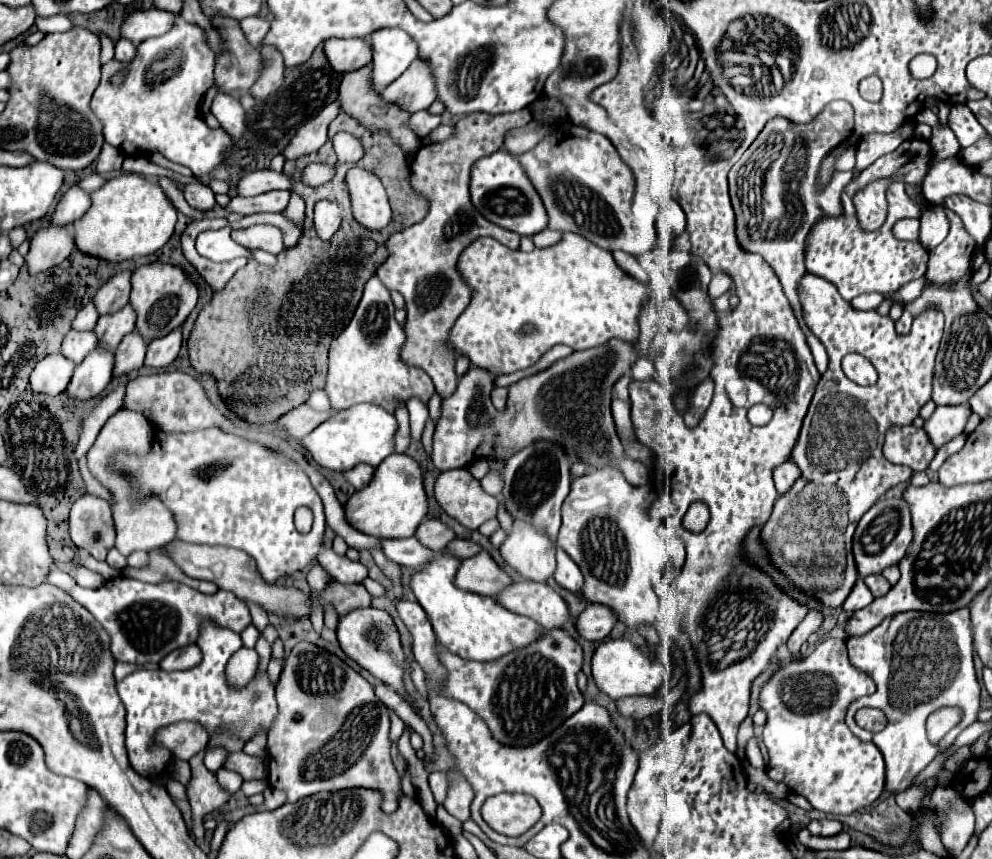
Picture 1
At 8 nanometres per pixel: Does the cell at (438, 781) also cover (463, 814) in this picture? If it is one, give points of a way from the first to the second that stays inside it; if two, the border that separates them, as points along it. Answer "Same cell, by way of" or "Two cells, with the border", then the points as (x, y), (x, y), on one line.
Two cells, with the border (443, 804), (449, 793), (449, 786), (452, 784), (451, 779), (449, 778), (449, 773), (447, 772)

